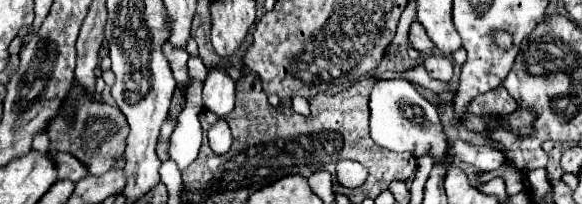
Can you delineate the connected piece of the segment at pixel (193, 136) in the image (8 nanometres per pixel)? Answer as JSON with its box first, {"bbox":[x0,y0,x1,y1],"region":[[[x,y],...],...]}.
{"bbox":[169,81,203,171],"region":[[[193,81],[187,91],[187,105],[177,119],[177,127],[169,139],[169,159],[177,163],[179,171],[185,171],[199,153],[201,147],[201,123],[199,113],[203,111],[201,103],[201,81]]]}

